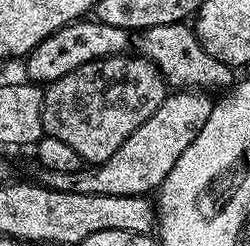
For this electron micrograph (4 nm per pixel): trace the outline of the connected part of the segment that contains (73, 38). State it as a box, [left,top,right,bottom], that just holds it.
[26,19,233,91]

